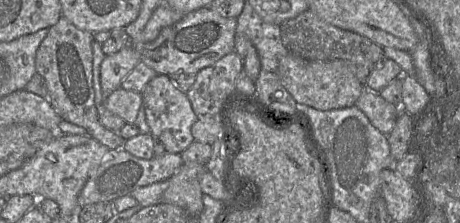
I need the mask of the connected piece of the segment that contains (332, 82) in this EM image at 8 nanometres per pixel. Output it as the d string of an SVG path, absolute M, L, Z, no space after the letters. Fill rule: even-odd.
M289 53L280 59L276 74L296 103L321 111L355 105L365 85L357 79L354 66L342 59L308 61Z

